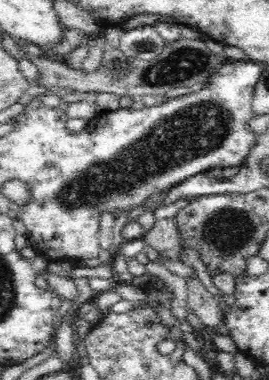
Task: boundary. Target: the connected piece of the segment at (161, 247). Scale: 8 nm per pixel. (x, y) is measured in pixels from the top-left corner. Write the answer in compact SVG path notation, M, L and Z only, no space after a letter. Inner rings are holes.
M173 218L156 219L153 227L143 235L143 241L165 259L181 261L181 239Z

